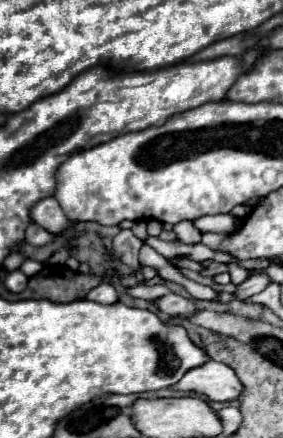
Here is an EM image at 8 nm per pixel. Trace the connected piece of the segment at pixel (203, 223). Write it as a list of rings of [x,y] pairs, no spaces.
[[[218,214],[218,216],[202,216],[194,220],[194,226],[200,232],[218,232],[218,234],[230,234],[238,226],[238,218],[232,214]]]

